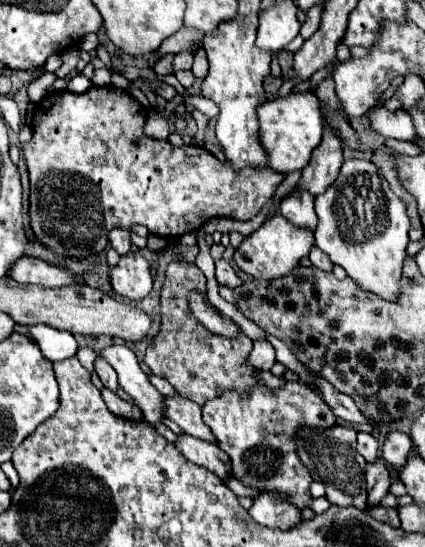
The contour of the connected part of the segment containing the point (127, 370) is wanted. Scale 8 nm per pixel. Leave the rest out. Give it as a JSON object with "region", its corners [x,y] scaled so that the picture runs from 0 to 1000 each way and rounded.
{"region":[[[256,631],[238,649],[275,678],[280,704],[308,722],[341,770],[355,777],[379,773],[388,766],[388,726],[351,700],[351,689],[332,678],[318,645],[294,631]]]}

